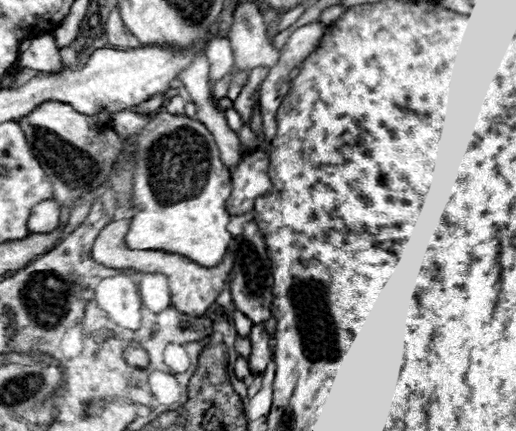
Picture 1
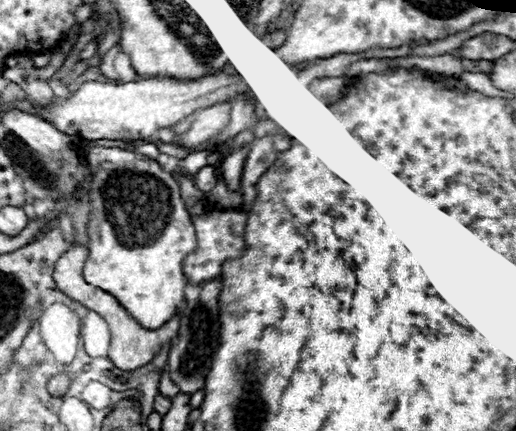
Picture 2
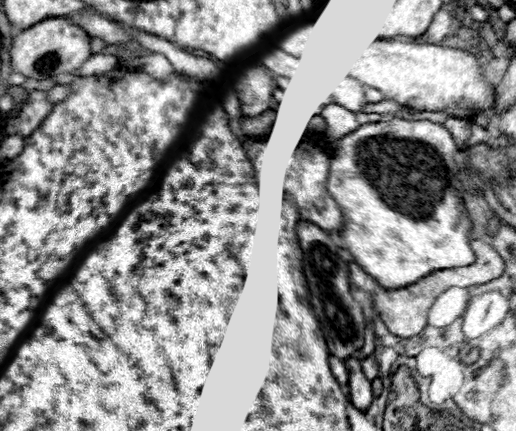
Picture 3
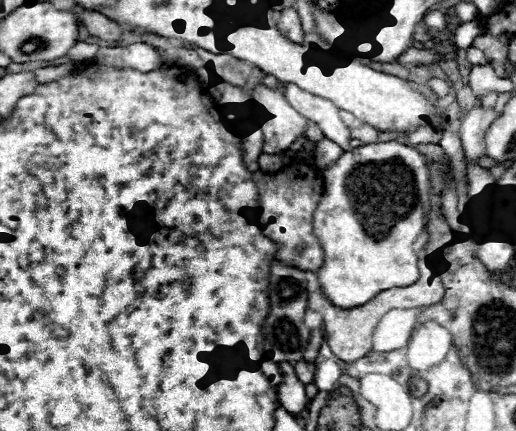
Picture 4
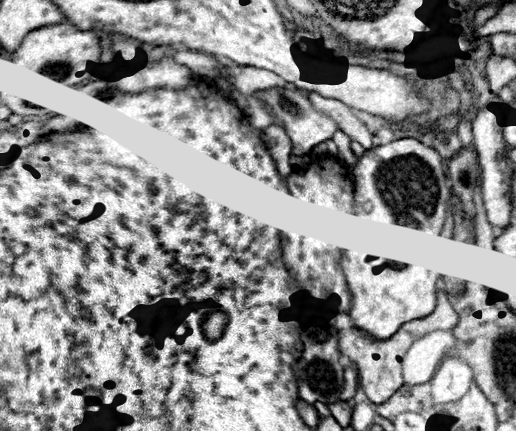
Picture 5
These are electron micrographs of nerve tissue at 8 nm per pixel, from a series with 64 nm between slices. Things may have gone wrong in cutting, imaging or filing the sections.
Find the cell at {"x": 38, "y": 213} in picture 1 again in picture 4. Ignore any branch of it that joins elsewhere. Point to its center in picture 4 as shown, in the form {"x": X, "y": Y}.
{"x": 496, "y": 253}

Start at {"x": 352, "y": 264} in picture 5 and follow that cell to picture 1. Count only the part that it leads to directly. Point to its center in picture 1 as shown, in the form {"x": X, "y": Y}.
{"x": 184, "y": 190}

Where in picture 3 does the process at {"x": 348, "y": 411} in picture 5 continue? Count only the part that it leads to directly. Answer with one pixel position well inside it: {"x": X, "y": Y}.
{"x": 370, "y": 366}

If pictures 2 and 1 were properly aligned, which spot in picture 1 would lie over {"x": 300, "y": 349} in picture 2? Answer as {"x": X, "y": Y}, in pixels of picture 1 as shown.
{"x": 350, "y": 279}

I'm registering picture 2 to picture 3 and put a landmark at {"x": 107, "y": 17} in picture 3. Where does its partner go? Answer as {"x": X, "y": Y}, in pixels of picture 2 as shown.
{"x": 469, "y": 36}

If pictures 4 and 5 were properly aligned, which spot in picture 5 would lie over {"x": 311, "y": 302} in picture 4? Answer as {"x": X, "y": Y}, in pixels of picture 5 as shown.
{"x": 341, "y": 344}

